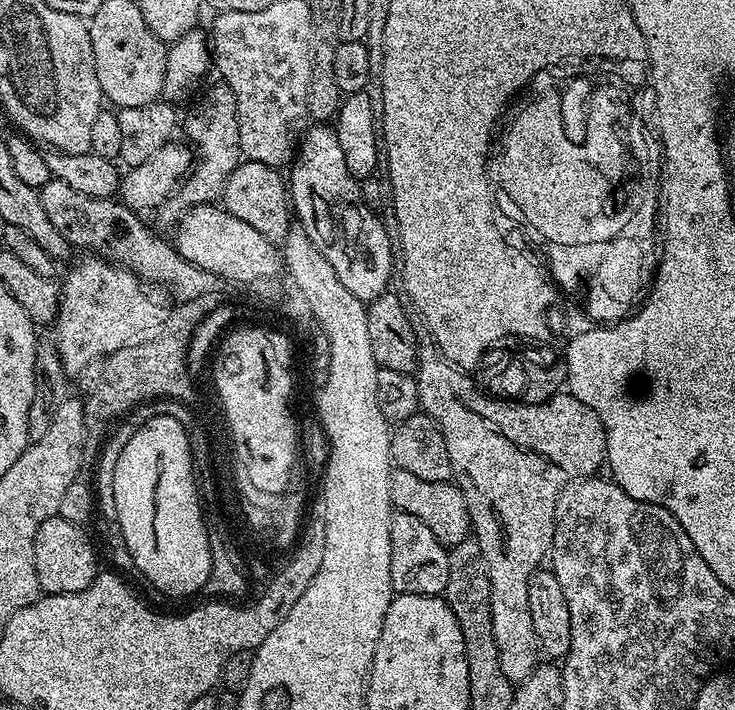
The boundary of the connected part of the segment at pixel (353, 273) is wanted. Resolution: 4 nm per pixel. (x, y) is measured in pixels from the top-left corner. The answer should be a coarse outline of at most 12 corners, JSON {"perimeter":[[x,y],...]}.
{"perimeter":[[335,127],[305,131],[290,208],[342,286],[389,291],[394,245]]}

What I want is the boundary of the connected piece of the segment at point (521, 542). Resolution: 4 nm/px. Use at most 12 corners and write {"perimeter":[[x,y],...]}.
{"perimeter":[[423,322],[414,375],[490,574],[502,674],[542,660],[528,583],[560,480],[606,460],[571,394],[484,393]]}

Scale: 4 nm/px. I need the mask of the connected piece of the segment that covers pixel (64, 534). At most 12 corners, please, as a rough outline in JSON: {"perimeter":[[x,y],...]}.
{"perimeter":[[59,514],[34,538],[41,593],[86,590],[98,574],[81,525]]}

